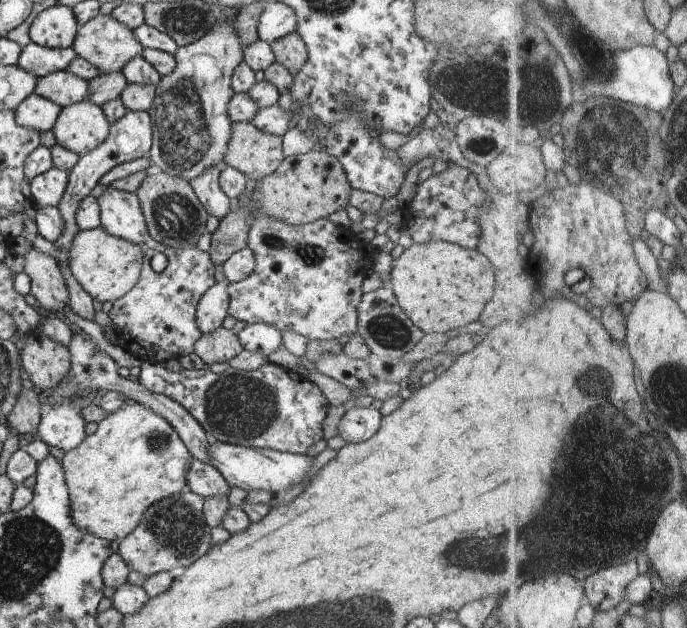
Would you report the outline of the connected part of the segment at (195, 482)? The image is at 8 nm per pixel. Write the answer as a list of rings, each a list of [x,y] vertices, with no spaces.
[[[198,459],[191,460],[186,480],[187,487],[204,498],[230,492],[227,480],[210,463]]]

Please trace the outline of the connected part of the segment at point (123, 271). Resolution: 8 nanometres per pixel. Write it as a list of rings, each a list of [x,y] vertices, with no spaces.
[[[102,226],[80,231],[69,250],[69,267],[82,288],[100,302],[114,302],[123,297],[140,278],[144,251],[135,242],[114,236]]]

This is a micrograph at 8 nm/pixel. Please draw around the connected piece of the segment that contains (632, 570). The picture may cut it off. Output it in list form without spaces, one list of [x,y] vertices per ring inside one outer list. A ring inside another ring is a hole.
[[[636,560],[595,572],[584,581],[589,604],[596,612],[618,612],[618,606],[628,600],[630,585],[640,575]]]

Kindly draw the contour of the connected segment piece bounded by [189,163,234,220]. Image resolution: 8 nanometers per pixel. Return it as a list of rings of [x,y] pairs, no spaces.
[[[224,163],[209,166],[189,182],[196,196],[206,207],[208,214],[217,216],[220,220],[226,216],[226,213],[232,208],[234,202],[222,190],[219,183],[219,176],[224,167]]]

